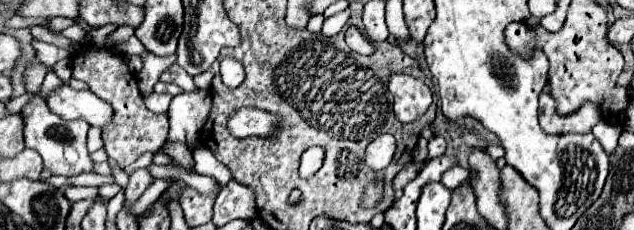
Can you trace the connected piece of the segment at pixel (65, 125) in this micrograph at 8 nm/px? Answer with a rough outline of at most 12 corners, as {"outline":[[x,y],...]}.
{"outline":[[36,96],[24,140],[56,176],[94,170],[90,126],[66,122]]}

